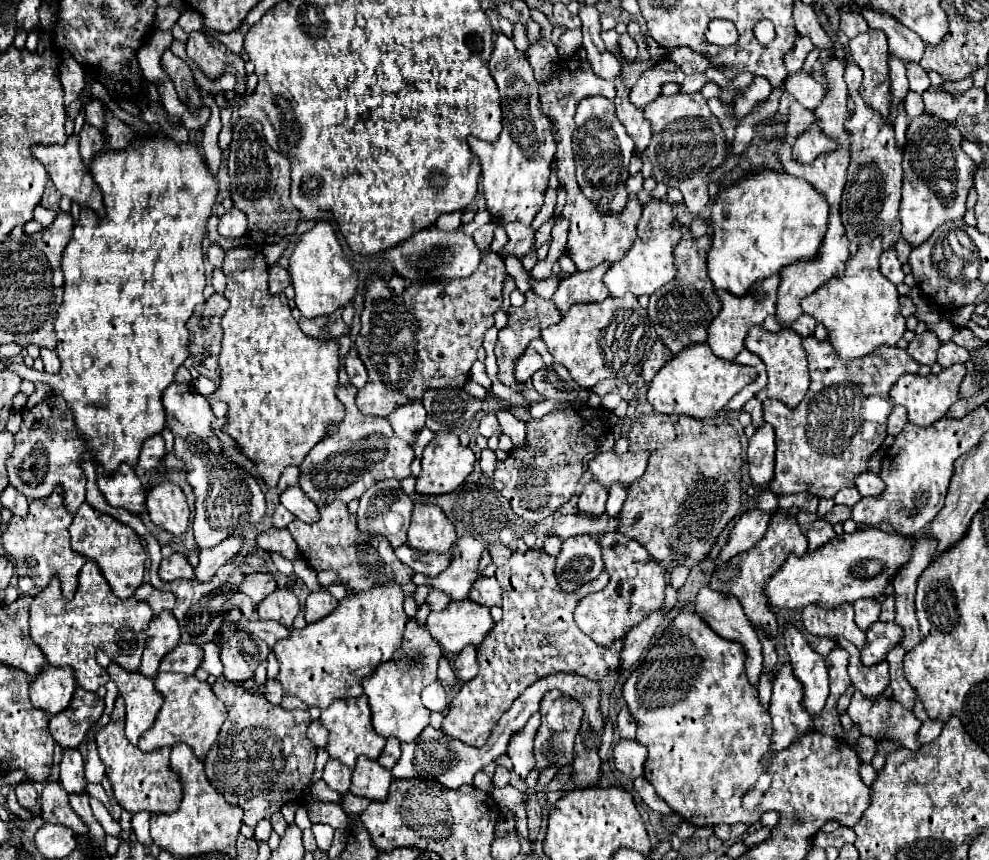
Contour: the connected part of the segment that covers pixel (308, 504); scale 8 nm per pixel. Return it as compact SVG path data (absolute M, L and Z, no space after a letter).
M290 485L280 493L280 503L304 523L316 521L316 505L306 497L298 485Z

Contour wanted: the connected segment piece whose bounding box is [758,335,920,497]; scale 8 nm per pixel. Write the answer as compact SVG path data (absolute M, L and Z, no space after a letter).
M808 335L806 339L802 339L802 343L804 343L804 349L806 349L806 353L808 353L808 367L810 367L810 389L808 389L808 393L806 393L806 397L802 399L802 403L798 405L798 407L794 407L794 409L788 409L786 405L782 405L780 401L772 401L772 403L762 403L762 409L764 409L764 421L766 423L770 423L772 427L774 427L774 431L776 431L776 465L774 465L774 479L770 481L770 483L764 483L764 485L758 485L760 487L760 491L772 491L772 493L788 493L788 495L792 495L792 493L812 493L812 495L816 495L816 497L834 497L840 489L844 489L844 487L854 487L854 477L856 475L860 475L860 471L854 471L852 473L852 467L862 467L864 471L866 471L866 461L868 461L868 457L864 457L862 459L862 455L864 453L868 453L868 451L862 451L862 449L868 449L868 445L870 445L870 455L882 445L882 441L886 439L886 419L888 419L888 415L890 415L890 411L892 411L892 407L894 407L894 403L890 401L890 387L896 383L896 379L900 377L900 375L904 375L904 373L918 373L918 363L916 361L912 361L912 357L908 357L908 353L906 353L906 349L900 349L900 347L888 347L888 345L880 345L876 351L872 351L872 353L868 353L868 355L864 355L864 357L858 357L858 359L842 359L838 353L836 353L836 349L834 349L834 345L830 343L830 339L824 339L824 341L818 341L814 335Z

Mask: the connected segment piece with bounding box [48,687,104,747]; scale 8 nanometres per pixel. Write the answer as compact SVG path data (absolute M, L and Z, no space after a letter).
M76 687L70 705L62 713L52 715L48 727L50 735L60 747L78 747L102 713L104 699L92 691Z

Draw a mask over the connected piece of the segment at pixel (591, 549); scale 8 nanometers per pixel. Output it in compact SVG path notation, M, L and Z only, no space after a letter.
M576 535L570 537L562 543L562 551L556 557L556 579L558 585L564 593L572 593L578 587L582 587L584 583L596 579L600 573L604 571L604 561L602 561L602 545L598 543L596 537L588 537L588 535Z

